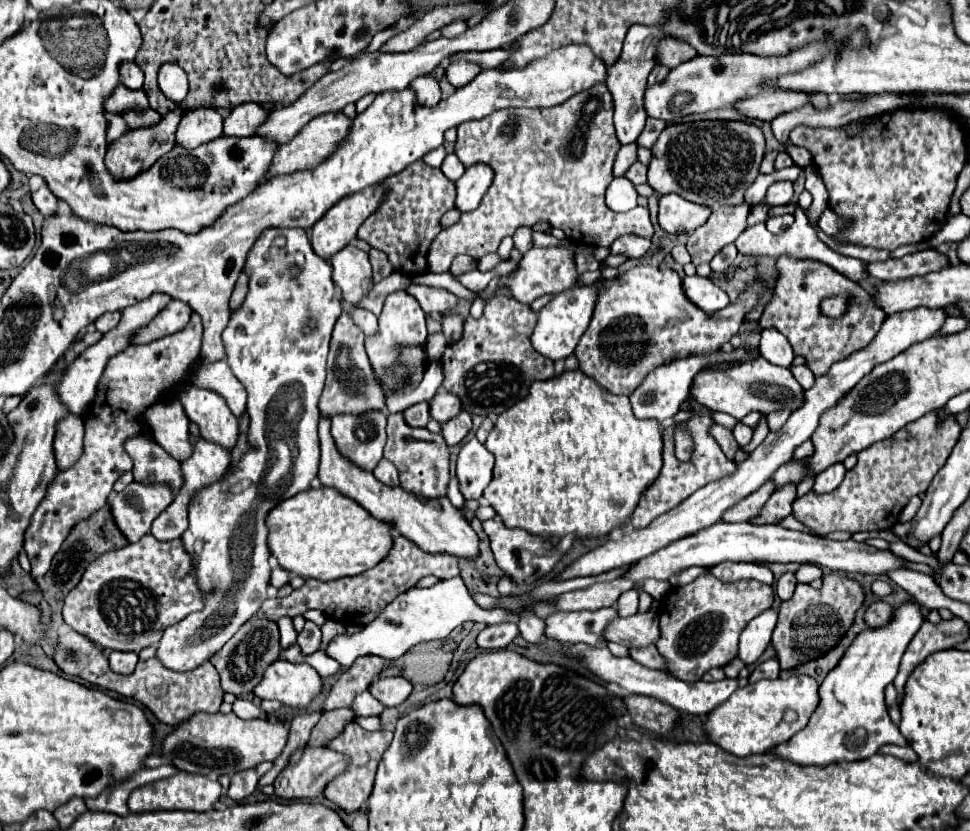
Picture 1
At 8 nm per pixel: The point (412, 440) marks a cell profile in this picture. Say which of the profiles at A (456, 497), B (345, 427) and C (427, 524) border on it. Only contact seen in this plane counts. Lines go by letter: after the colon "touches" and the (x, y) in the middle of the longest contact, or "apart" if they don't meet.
A: touches (450, 478)
B: touches (386, 435)
C: touches (419, 495)

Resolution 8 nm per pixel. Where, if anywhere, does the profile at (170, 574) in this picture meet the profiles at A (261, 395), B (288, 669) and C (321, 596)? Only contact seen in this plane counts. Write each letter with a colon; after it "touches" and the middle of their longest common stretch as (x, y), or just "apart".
A: touches (198, 590)
B: apart
C: apart

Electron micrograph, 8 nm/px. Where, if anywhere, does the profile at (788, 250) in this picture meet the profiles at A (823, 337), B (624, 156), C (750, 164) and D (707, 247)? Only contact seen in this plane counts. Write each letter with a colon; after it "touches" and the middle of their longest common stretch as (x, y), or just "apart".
A: touches (821, 263)
B: apart
C: apart
D: touches (740, 233)

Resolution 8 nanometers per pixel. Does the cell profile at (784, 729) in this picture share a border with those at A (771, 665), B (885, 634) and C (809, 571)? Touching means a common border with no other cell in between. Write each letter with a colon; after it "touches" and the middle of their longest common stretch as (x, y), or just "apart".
A: touches (764, 678)
B: touches (805, 726)
C: apart

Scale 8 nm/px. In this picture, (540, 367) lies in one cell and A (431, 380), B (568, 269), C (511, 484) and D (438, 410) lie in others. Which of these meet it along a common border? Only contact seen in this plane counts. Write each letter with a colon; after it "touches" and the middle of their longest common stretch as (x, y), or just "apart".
A: touches (443, 373)
B: touches (517, 299)
C: touches (528, 392)
D: touches (455, 395)

